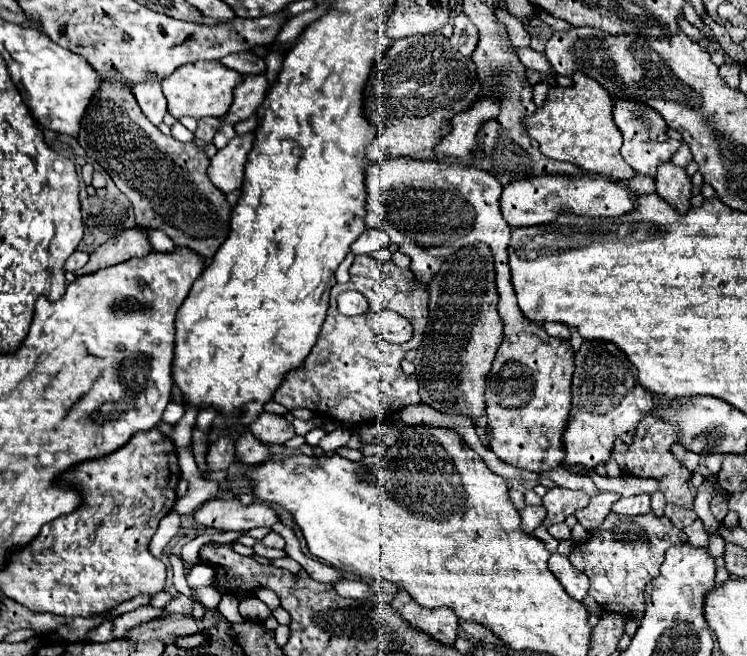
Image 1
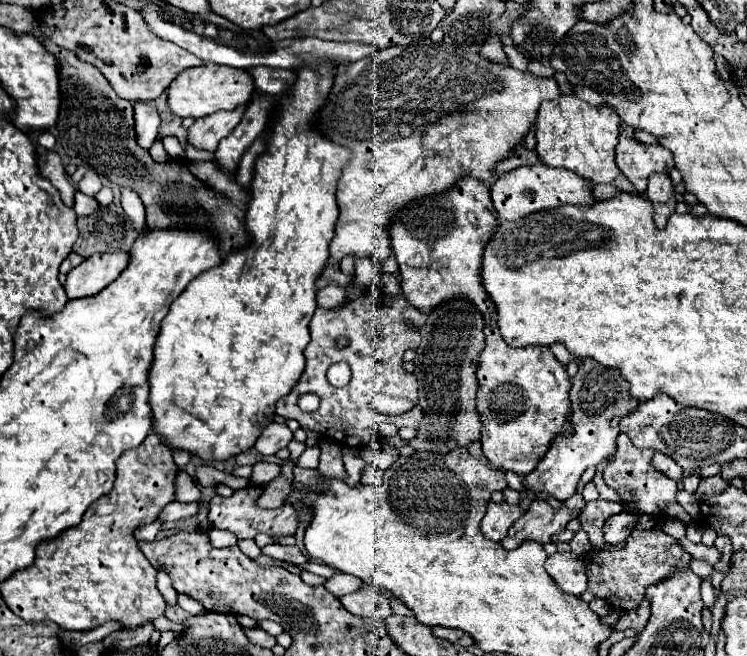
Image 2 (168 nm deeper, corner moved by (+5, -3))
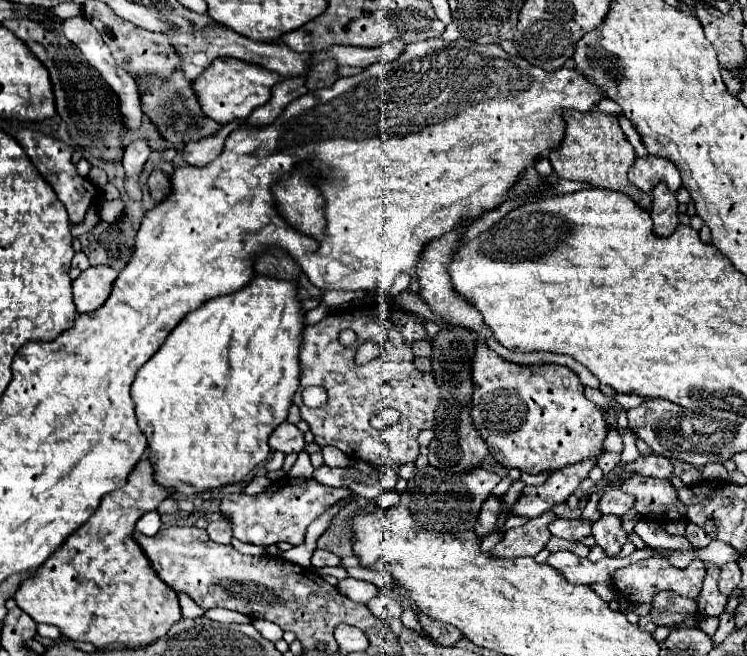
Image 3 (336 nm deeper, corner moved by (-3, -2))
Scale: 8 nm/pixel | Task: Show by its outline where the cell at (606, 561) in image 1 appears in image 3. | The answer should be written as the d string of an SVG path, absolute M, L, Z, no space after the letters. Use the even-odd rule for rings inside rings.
M654 555L654 557L648 557L648 559L642 559L638 563L632 563L628 567L622 567L618 571L614 571L612 575L612 583L614 587L622 593L622 597L630 603L652 603L652 597L658 593L658 591L664 591L664 589L670 589L682 597L690 597L690 599L696 599L698 593L700 593L700 583L706 575L706 569L704 569L704 563L700 559L694 559L688 567L684 569L678 569L674 567L666 557L662 555Z

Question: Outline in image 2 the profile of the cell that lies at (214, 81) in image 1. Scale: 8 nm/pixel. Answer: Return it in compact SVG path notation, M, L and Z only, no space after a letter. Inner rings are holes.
M204 62L202 66L180 72L166 92L168 104L176 116L202 118L218 110L234 110L238 106L246 106L254 94L254 78L250 76L248 70L236 70L230 66Z

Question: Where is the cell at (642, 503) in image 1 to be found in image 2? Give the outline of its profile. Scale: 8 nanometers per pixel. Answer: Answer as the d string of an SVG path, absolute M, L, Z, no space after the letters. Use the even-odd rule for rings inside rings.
M620 512L616 516L610 516L602 528L604 540L608 544L618 544L618 542L626 540L630 536L630 532L634 530L634 524L636 524L636 516L630 512Z

